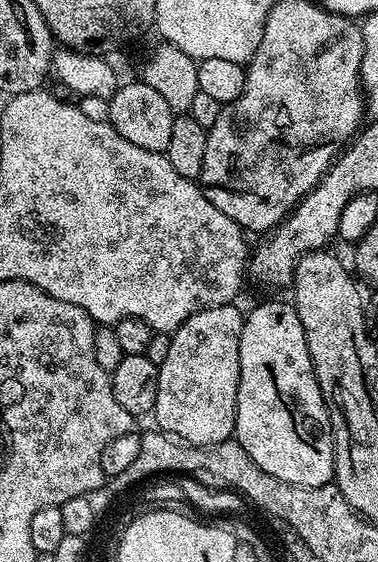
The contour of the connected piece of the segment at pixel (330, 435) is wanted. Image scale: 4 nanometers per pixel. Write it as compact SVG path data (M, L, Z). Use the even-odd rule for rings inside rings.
M272 300L245 315L240 335L240 381L234 439L240 443L242 450L246 450L246 454L250 454L250 458L254 458L254 462L258 462L258 466L262 466L262 470L266 470L266 474L274 474L274 478L282 478L282 482L307 488L333 483L336 445L332 418L312 369L302 322L291 303L279 304Z

